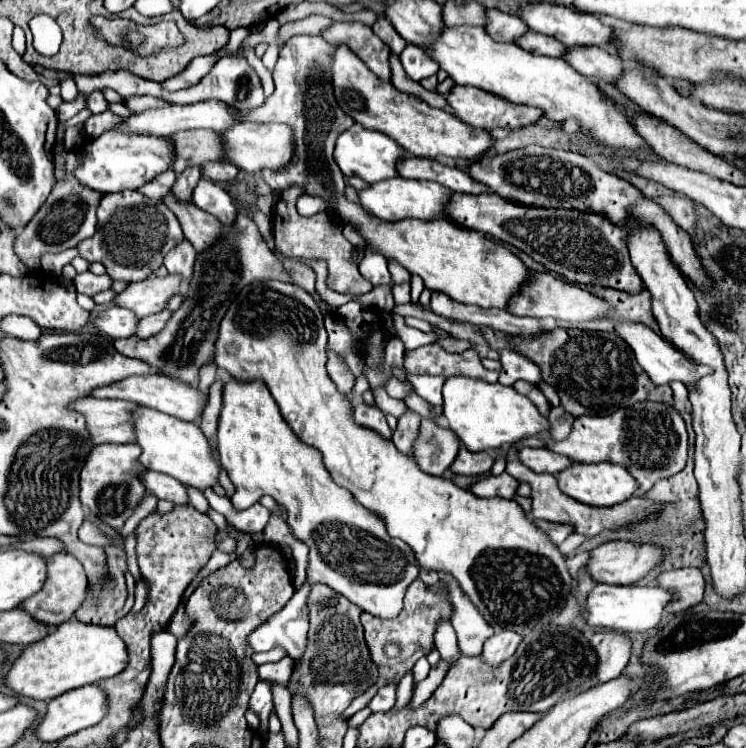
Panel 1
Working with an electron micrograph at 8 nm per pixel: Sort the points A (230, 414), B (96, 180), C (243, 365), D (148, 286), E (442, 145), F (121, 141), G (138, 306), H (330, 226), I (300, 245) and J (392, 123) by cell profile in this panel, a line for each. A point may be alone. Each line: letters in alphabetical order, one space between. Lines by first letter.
A
B F
C
D G
E J
H I

